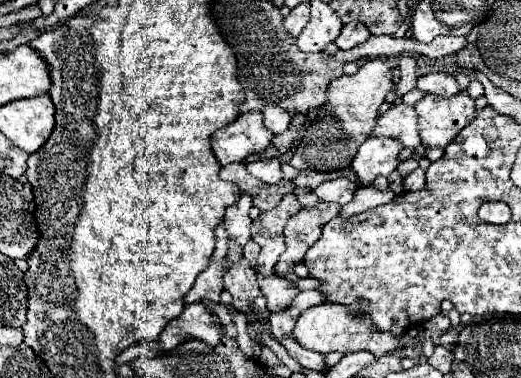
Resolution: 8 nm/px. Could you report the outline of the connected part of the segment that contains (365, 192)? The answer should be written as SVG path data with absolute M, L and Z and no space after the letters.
M371 184L361 186L361 188L357 188L357 196L349 204L345 204L341 208L341 218L349 218L349 216L353 216L357 212L365 212L365 210L377 208L381 204L389 204L391 200L393 200L393 190L391 188L377 190Z

